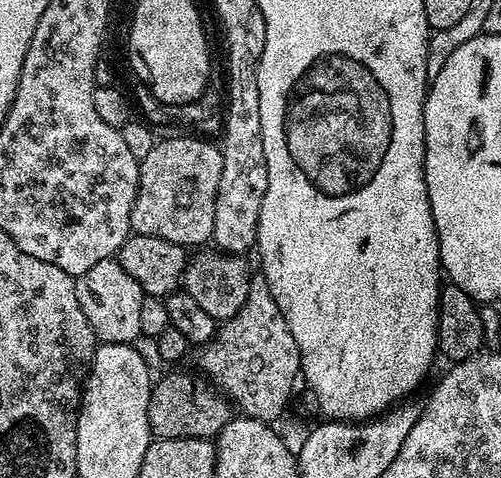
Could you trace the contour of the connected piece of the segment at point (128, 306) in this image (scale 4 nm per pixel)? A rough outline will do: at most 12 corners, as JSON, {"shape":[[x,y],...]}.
{"shape":[[115,258],[75,278],[100,343],[141,335],[141,284]]}

